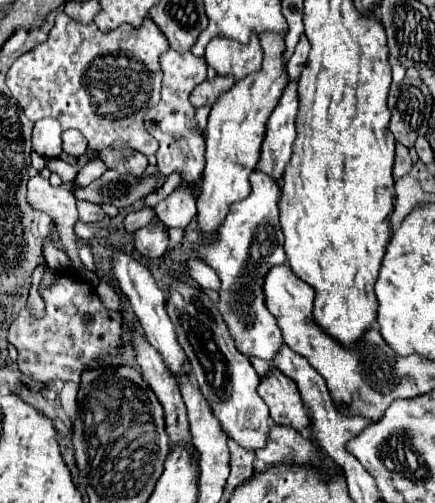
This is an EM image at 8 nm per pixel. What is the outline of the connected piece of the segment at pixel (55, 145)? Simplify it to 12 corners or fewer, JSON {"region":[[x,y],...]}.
{"region":[[43,118],[33,127],[33,149],[43,159],[63,153],[62,129]]}

